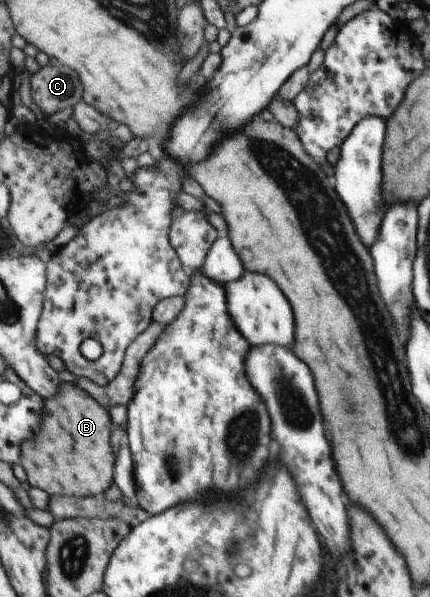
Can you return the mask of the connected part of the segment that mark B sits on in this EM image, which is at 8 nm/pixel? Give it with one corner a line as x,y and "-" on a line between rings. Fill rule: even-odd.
64,383
57,396
44,399
45,414
43,422
45,428
36,434
35,439
23,444
21,462
27,470
27,481
31,486
41,488
49,496
67,495
74,497
88,497
103,494
113,484
113,470
115,470
115,454
111,446
113,436
113,422
107,409
94,396
75,383

